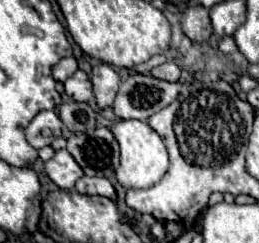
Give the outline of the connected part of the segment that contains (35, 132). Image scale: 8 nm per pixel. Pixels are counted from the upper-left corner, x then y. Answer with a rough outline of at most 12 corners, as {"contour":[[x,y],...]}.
{"contour":[[41,111],[25,129],[31,147],[41,149],[61,135],[55,111]]}

